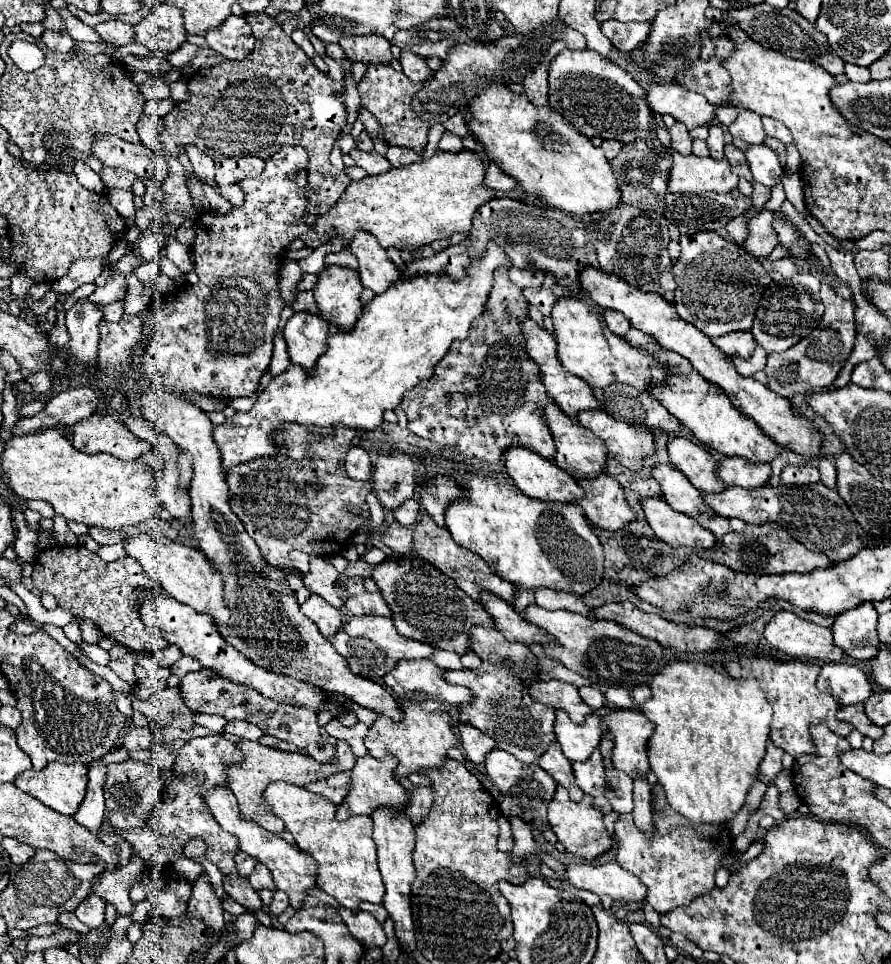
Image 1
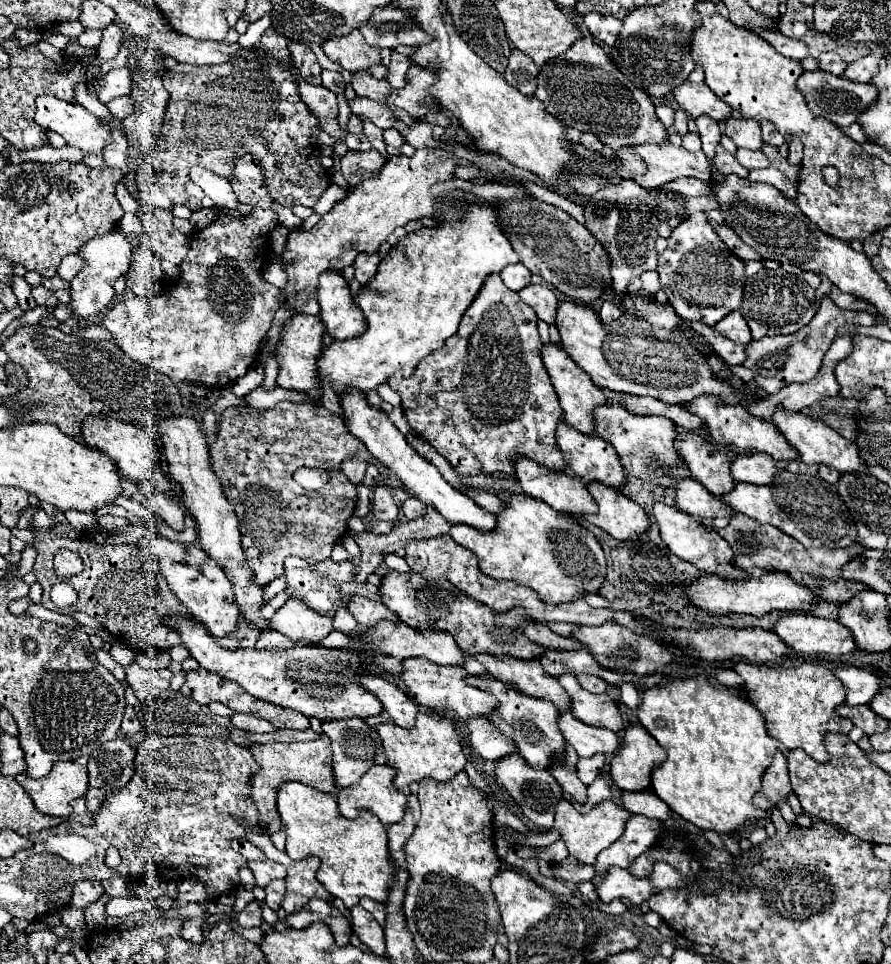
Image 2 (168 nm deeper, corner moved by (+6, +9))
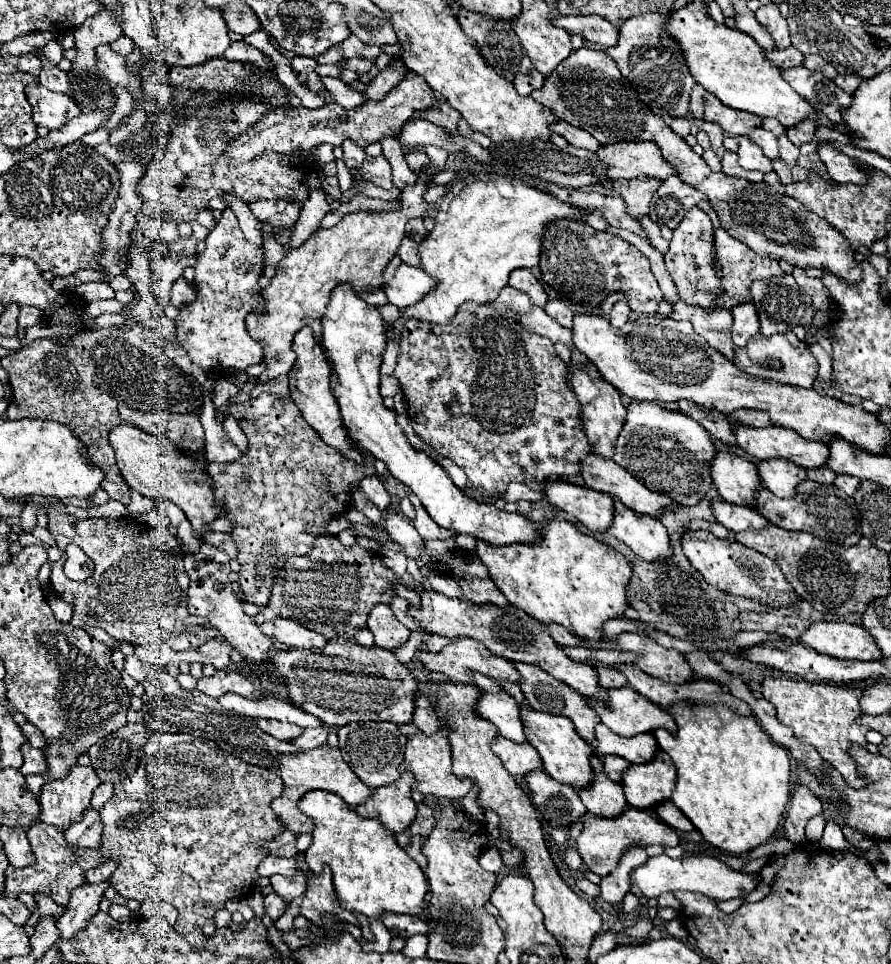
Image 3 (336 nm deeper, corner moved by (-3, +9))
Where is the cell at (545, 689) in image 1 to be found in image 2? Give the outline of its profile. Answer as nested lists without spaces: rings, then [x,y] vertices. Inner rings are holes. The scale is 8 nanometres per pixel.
[[[564,673],[558,677],[558,683],[566,689],[570,697],[570,713],[588,725],[606,727],[612,731],[618,731],[624,727],[624,719],[614,703],[614,699],[608,693],[588,693],[580,687],[578,679],[572,673]]]

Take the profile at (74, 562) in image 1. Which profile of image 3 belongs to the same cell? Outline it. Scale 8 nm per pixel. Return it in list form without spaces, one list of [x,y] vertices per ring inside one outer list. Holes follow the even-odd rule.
[[[49,509],[47,517],[49,517],[47,529],[55,537],[57,547],[59,547],[61,553],[65,553],[65,547],[69,543],[77,543],[79,547],[83,547],[83,553],[89,559],[93,559],[93,563],[95,563],[95,575],[91,575],[87,581],[81,581],[81,583],[71,581],[69,577],[65,577],[65,573],[63,573],[65,557],[61,557],[51,567],[51,585],[53,585],[53,589],[57,591],[57,595],[61,599],[65,599],[67,603],[73,605],[71,625],[87,629],[89,635],[112,649],[117,648],[117,639],[133,645],[133,655],[148,664],[147,679],[154,678],[160,670],[167,671],[166,667],[169,664],[177,666],[177,663],[169,663],[169,659],[171,659],[173,653],[179,653],[176,651],[187,649],[187,625],[183,623],[183,619],[187,617],[187,587],[189,587],[189,577],[185,573],[185,567],[183,567],[185,551],[183,551],[179,539],[175,535],[171,535],[167,527],[149,527],[145,523],[139,523],[133,517],[77,519],[77,517],[71,517],[71,515],[63,515],[55,509]],[[87,611],[95,611],[99,617],[91,619],[87,615]]]

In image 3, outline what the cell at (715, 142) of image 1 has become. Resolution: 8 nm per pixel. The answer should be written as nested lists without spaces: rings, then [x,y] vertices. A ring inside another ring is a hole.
[[[703,121],[703,127],[701,127],[707,135],[709,135],[709,139],[711,139],[711,149],[715,151],[715,155],[721,159],[723,157],[723,153],[725,153],[725,147],[723,147],[723,129],[717,125],[717,123],[707,123],[707,121]]]

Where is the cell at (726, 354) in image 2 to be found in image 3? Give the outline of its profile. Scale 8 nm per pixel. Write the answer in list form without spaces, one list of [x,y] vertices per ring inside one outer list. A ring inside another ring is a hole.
[[[677,299],[677,303],[673,303],[673,311],[669,313],[671,319],[681,321],[687,319],[693,329],[707,339],[707,343],[717,349],[719,353],[723,353],[729,361],[733,361],[733,339],[731,339],[731,329],[733,319],[731,310],[726,309],[701,309],[701,307],[693,307],[687,305],[683,299]]]

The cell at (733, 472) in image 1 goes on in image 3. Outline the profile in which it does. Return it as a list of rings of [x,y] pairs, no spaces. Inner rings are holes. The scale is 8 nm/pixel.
[[[769,459],[757,465],[763,485],[777,497],[793,497],[797,485],[807,479],[807,471],[787,459]]]

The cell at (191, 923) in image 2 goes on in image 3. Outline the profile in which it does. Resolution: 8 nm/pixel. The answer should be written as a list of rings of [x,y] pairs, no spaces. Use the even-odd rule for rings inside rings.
[[[153,733],[145,745],[137,771],[115,785],[115,795],[98,811],[103,821],[101,847],[95,851],[81,851],[81,855],[71,855],[63,833],[37,821],[27,831],[37,861],[25,869],[9,867],[3,895],[17,897],[21,891],[43,893],[65,907],[75,885],[79,887],[79,883],[85,883],[87,869],[103,859],[117,857],[119,867],[113,873],[115,891],[139,903],[145,899],[171,903],[179,911],[175,931],[193,947],[203,947],[203,923],[213,917],[217,909],[223,909],[229,899],[249,897],[249,891],[259,879],[257,865],[267,855],[263,849],[265,843],[285,831],[285,825],[271,809],[271,801],[281,793],[283,781],[275,771],[243,763],[243,759],[219,751],[211,739],[189,733]]]

